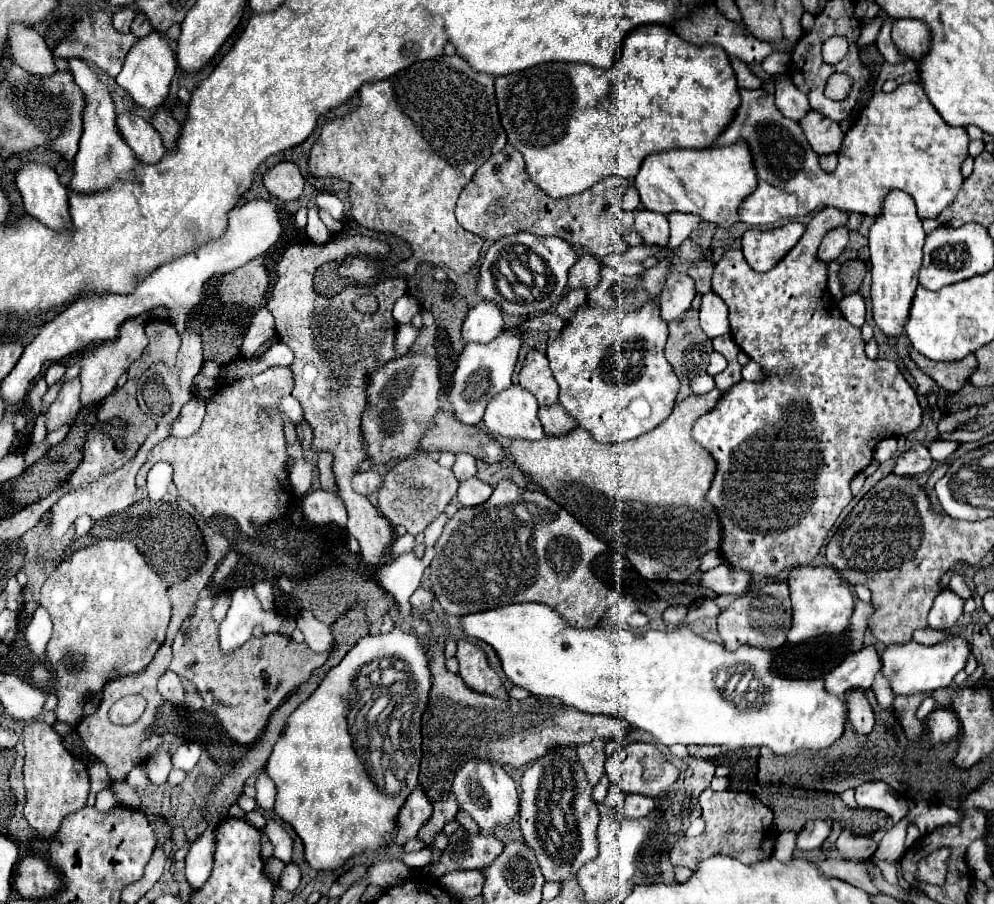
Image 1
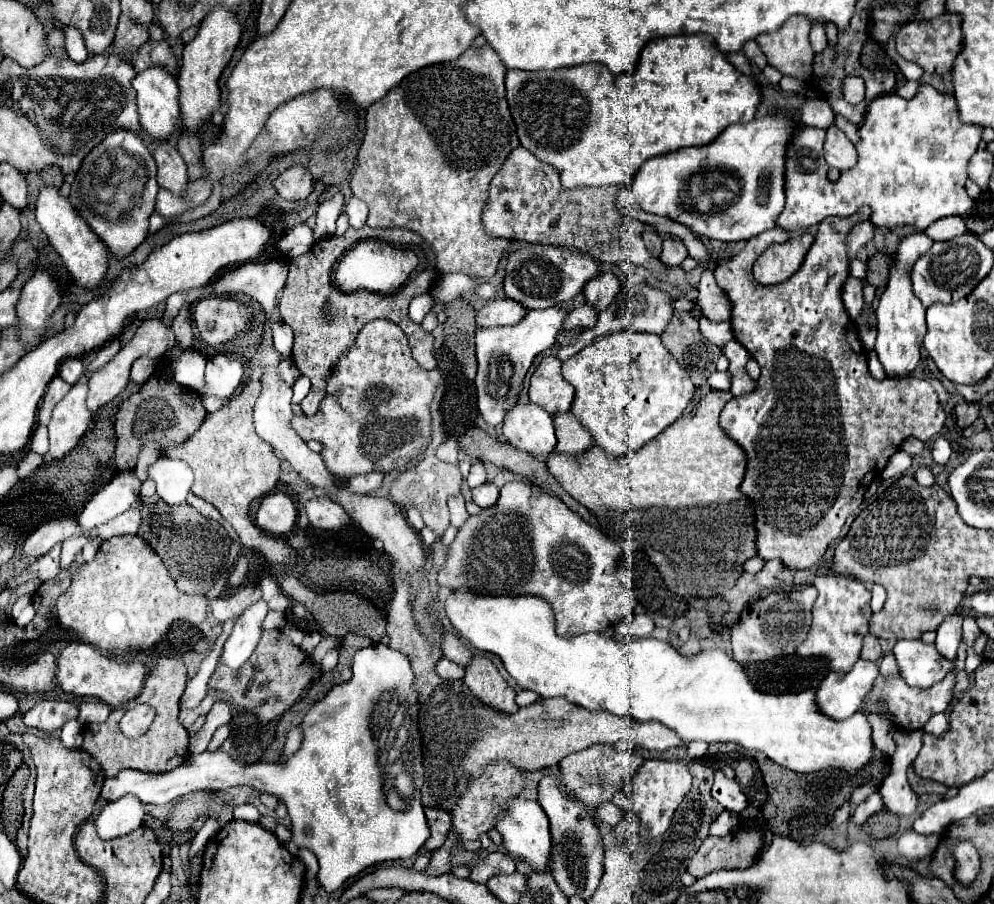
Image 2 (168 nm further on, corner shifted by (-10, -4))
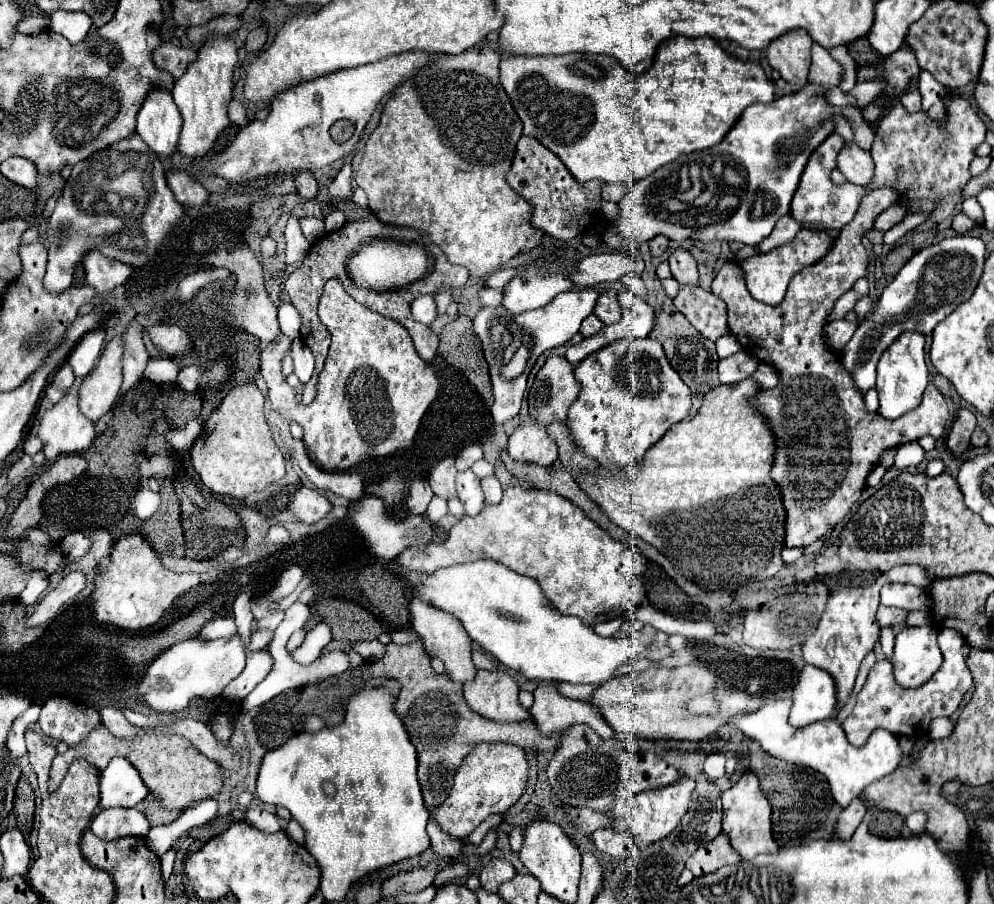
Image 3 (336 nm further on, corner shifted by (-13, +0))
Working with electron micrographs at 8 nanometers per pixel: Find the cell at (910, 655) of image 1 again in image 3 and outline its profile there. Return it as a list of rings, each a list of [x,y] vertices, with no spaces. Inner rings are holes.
[[[905,626],[895,638],[893,658],[889,662],[899,686],[919,688],[943,662],[937,646],[937,630],[933,626]]]

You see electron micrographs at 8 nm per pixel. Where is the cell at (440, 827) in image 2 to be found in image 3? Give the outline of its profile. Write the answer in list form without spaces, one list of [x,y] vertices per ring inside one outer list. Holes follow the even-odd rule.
[[[429,820],[429,824],[427,824],[427,834],[431,838],[431,848],[437,854],[437,858],[453,860],[463,852],[463,842],[455,840],[449,834],[443,834],[443,830],[439,826],[435,826],[433,820]]]

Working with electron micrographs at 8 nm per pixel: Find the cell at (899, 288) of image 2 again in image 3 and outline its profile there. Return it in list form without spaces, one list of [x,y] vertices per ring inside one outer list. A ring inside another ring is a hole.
[[[909,332],[909,334],[901,334],[901,338],[897,338],[897,342],[893,342],[893,346],[889,346],[889,350],[885,350],[885,354],[881,356],[877,364],[877,392],[879,392],[877,414],[879,416],[887,420],[895,420],[919,406],[921,396],[929,382],[923,346],[925,346],[925,336],[917,332]]]

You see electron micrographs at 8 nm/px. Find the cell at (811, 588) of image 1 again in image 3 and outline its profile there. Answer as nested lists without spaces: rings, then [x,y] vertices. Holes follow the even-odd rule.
[[[881,576],[873,586],[867,588],[851,586],[851,588],[839,588],[831,592],[827,608],[819,620],[815,634],[803,642],[803,660],[833,676],[837,686],[837,710],[841,710],[843,704],[849,700],[859,664],[879,640],[879,624],[875,614],[879,608],[879,590],[883,584],[885,584],[885,576]]]

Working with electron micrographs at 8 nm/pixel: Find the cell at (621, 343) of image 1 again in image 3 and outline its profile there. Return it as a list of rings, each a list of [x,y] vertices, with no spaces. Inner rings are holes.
[[[623,338],[613,342],[599,352],[593,352],[589,358],[575,366],[575,378],[581,382],[581,392],[571,404],[567,414],[567,428],[573,442],[593,460],[597,460],[613,476],[625,474],[629,466],[639,464],[645,452],[655,446],[663,434],[677,422],[685,420],[691,410],[691,392],[681,382],[679,374],[667,364],[667,358],[661,350],[661,344],[653,338]]]

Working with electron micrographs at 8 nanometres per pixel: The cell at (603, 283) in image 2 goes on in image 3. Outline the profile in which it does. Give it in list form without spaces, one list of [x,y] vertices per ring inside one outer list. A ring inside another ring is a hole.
[[[605,290],[595,306],[595,316],[603,322],[603,324],[613,324],[619,322],[621,318],[621,308],[619,308],[619,300],[617,294],[613,290]]]

